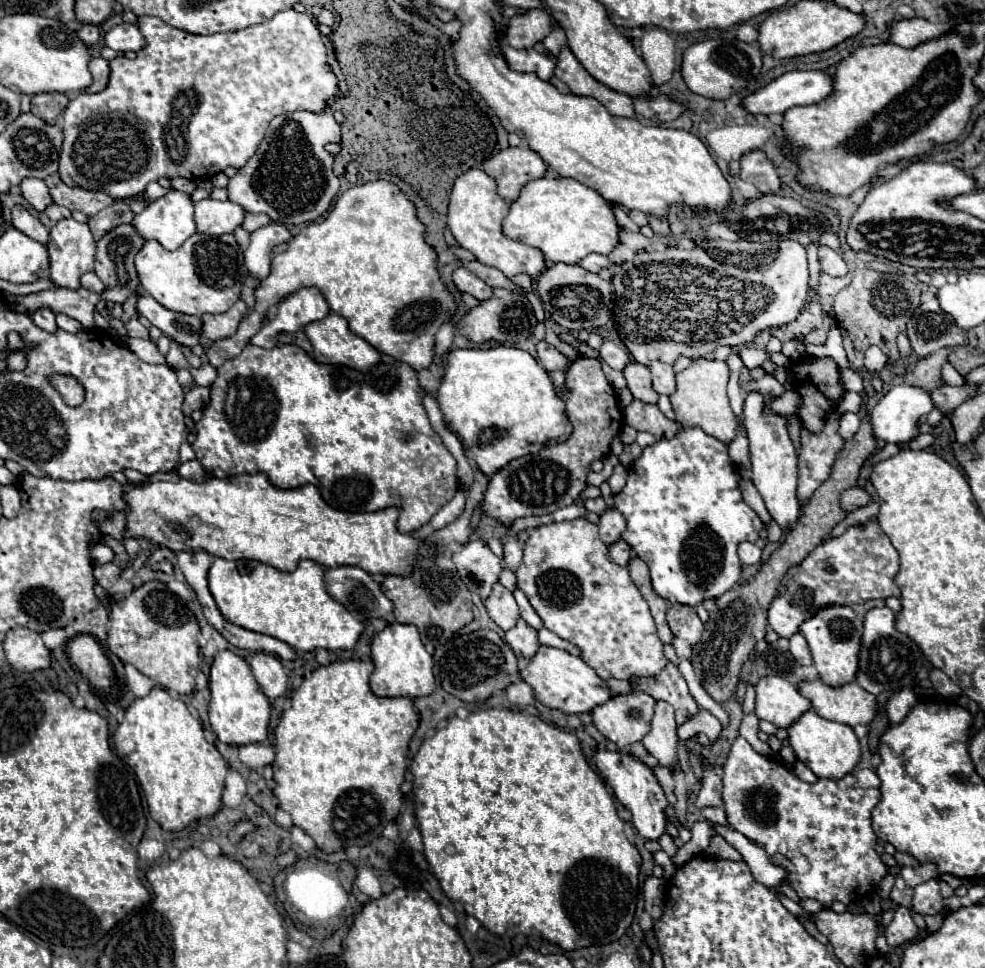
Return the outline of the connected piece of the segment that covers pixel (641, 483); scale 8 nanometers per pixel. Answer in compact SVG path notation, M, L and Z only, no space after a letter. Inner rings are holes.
M699 427L681 429L673 439L661 439L645 447L641 457L629 467L627 483L621 493L615 495L615 507L627 521L621 539L649 565L651 585L665 601L697 605L723 595L739 583L741 561L737 557L737 543L759 539L763 521L743 501L737 481L739 467L729 459L727 445L703 433Z

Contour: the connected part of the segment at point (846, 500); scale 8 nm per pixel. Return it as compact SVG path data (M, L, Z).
M851 487L851 489L847 489L843 495L841 495L841 509L845 511L845 513L853 513L853 511L857 511L859 507L865 507L867 503L869 503L869 493L867 491L863 491L863 489L859 489L859 487Z

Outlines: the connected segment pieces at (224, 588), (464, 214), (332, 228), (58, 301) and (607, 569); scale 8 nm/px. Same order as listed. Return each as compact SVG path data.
M217 557L207 579L221 615L233 625L281 639L295 651L313 651L319 647L329 651L353 649L363 631L363 623L327 595L323 571L313 561L299 561L295 571L285 573L259 561L227 561Z
M480 168L469 169L461 177L457 177L449 197L449 211L447 211L447 227L451 229L457 243L463 249L471 251L479 263L499 269L505 277L527 273L529 277L535 279L545 269L545 259L541 251L537 251L535 247L507 239L501 233L501 221L505 219L507 213L509 203L497 195L493 179L489 179L489 175L485 175Z
M385 179L355 185L347 189L327 213L325 219L317 223L309 223L301 233L291 237L287 251L279 253L271 261L269 277L261 279L255 289L255 307L253 311L239 323L239 329L233 337L217 339L207 351L207 361L213 367L221 367L225 361L237 357L249 339L263 327L263 321L269 313L269 307L279 305L285 297L293 295L305 287L317 287L329 309L347 319L349 329L371 343L377 351L391 355L393 359L411 365L415 371L429 367L433 361L433 345L435 345L435 331L443 321L447 321L457 305L451 293L439 279L437 269L437 255L423 239L423 225L415 217L413 203L391 183Z
M55 287L49 291L41 291L41 293L33 293L33 295L25 295L25 297L17 297L11 301L11 307L15 311L21 313L33 313L37 307L45 307L57 313L65 313L73 319L77 319L85 329L93 329L95 321L93 321L93 313L95 313L95 305L99 301L99 295L89 291L89 289L63 289L63 287Z
M573 519L535 527L515 575L543 625L573 643L601 679L653 677L665 669L667 659L649 605L629 579L629 571L607 559L597 525Z

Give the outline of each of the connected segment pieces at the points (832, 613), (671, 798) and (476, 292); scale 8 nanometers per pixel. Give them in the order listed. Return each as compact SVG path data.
M825 605L821 607L811 619L803 621L799 631L809 643L813 663L819 671L819 677L837 687L845 685L855 679L857 673L857 651L859 651L859 641L861 641L861 631L863 631L863 621L855 615L855 611L849 605Z
M655 767L653 771L655 771L655 777L659 779L659 783L661 783L663 791L665 791L665 797L667 797L669 805L673 805L675 803L675 795L673 795L673 787L675 787L673 773L669 769L665 769L665 767Z
M463 267L455 269L453 275L451 275L451 279L453 279L453 283L455 283L455 287L457 287L459 291L469 293L469 295L477 297L479 301L489 299L489 295L491 295L491 287L485 285L479 277L475 277L471 271L467 271L467 269L463 269Z

